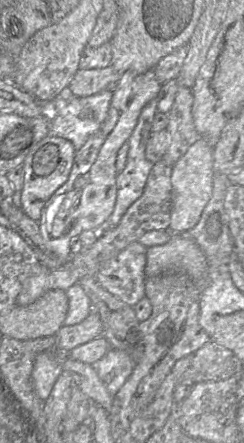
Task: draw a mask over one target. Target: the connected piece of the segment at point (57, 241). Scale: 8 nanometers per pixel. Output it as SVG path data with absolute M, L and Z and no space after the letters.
M154 69L142 74L126 71L119 76L112 90L106 120L100 129L76 151L68 180L48 200L39 220L46 245L60 259L69 260L72 256L73 237L79 236L85 230L107 229L117 199L117 153L132 134L143 107L158 97L161 86L155 78Z

